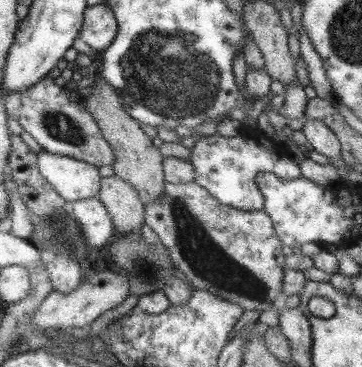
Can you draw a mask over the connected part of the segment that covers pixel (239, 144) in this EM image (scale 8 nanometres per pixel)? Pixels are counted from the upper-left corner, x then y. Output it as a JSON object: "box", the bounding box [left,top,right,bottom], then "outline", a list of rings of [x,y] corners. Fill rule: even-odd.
{"box":[188,132,300,212],"outline":[[[215,132],[195,141],[189,152],[188,162],[195,171],[195,184],[201,186],[219,204],[241,212],[263,210],[263,196],[255,183],[255,176],[259,172],[269,172],[281,181],[293,181],[300,177],[298,154],[294,151],[283,154],[284,148],[275,144],[272,139],[267,140],[265,134],[259,138],[246,138],[240,133],[234,137],[223,137]]]}

